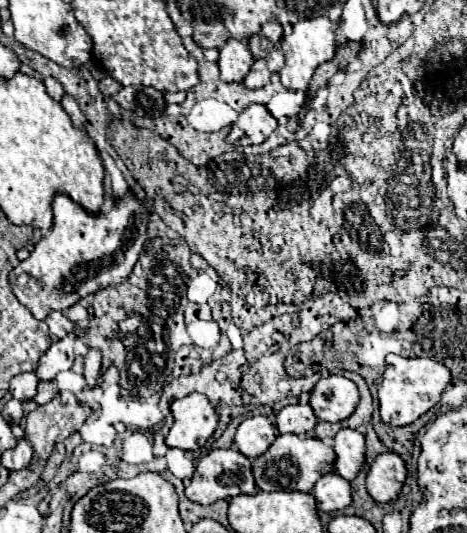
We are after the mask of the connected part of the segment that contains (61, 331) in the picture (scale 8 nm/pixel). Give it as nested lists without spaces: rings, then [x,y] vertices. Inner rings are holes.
[[[51,312],[45,322],[47,322],[47,326],[49,326],[49,334],[51,334],[51,340],[53,340],[53,342],[61,340],[69,330],[75,330],[77,336],[83,332],[81,326],[77,326],[77,324],[71,322],[71,320],[67,320],[61,312]]]

